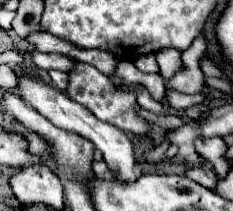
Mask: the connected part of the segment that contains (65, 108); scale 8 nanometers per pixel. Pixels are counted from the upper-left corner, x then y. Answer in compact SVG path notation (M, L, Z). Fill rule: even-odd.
M19 78L19 94L21 98L33 106L39 114L43 114L47 120L55 122L55 126L63 128L63 130L71 130L71 132L77 132L79 136L91 140L95 144L97 150L103 152L105 156L105 162L107 166L115 172L115 178L117 180L135 180L135 156L133 156L133 142L131 138L119 130L117 126L113 124L107 124L107 122L101 122L99 118L95 118L87 108L83 108L79 102L67 98L67 94L51 88L45 80L41 78Z

